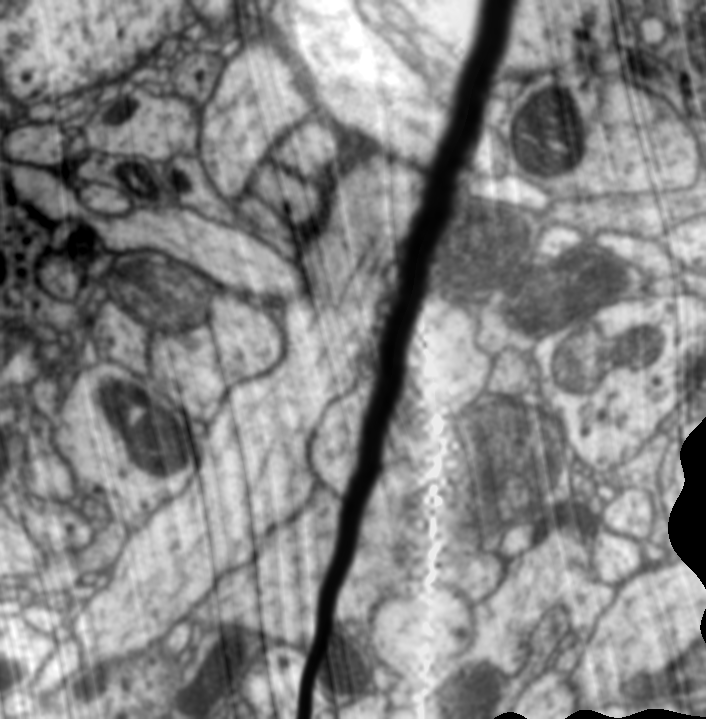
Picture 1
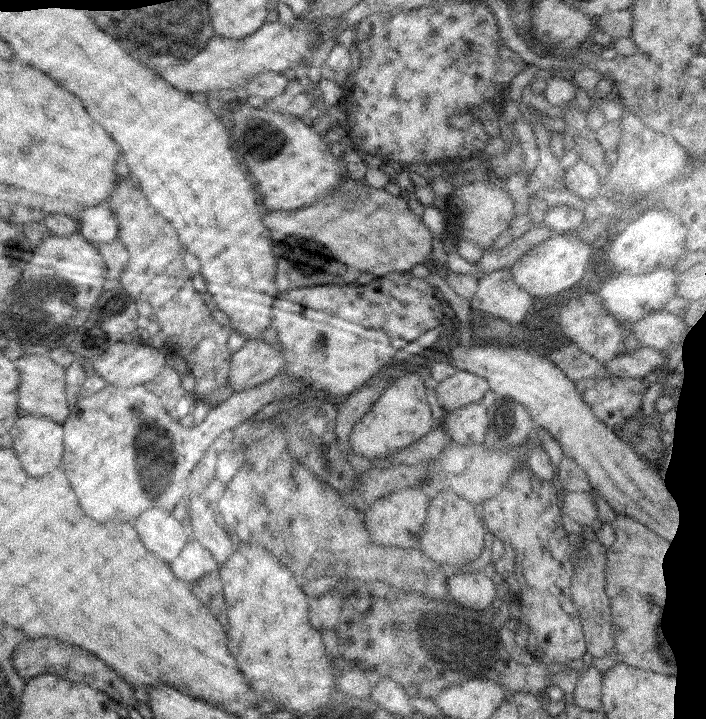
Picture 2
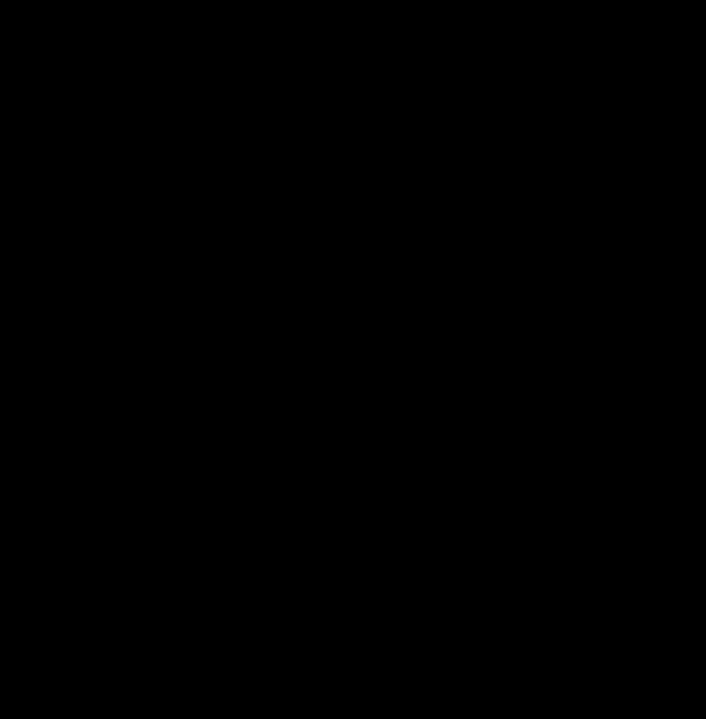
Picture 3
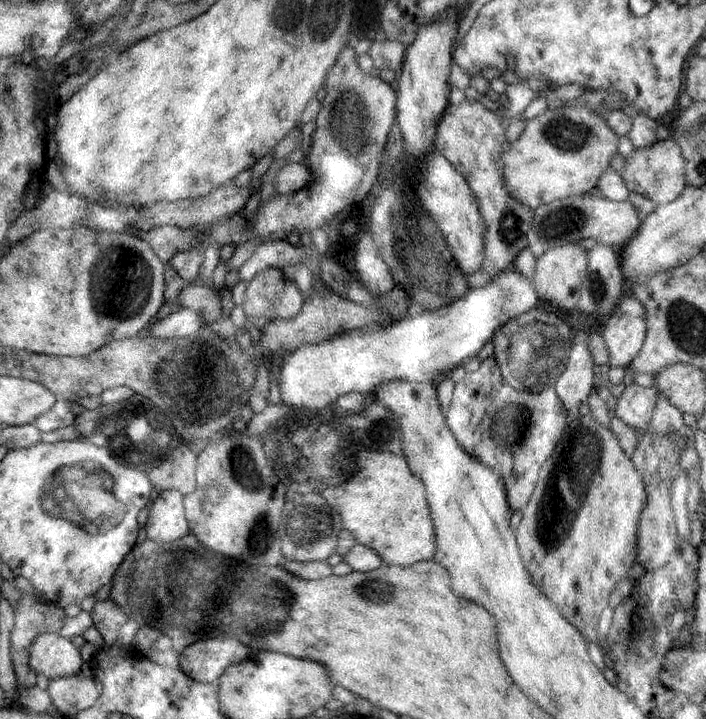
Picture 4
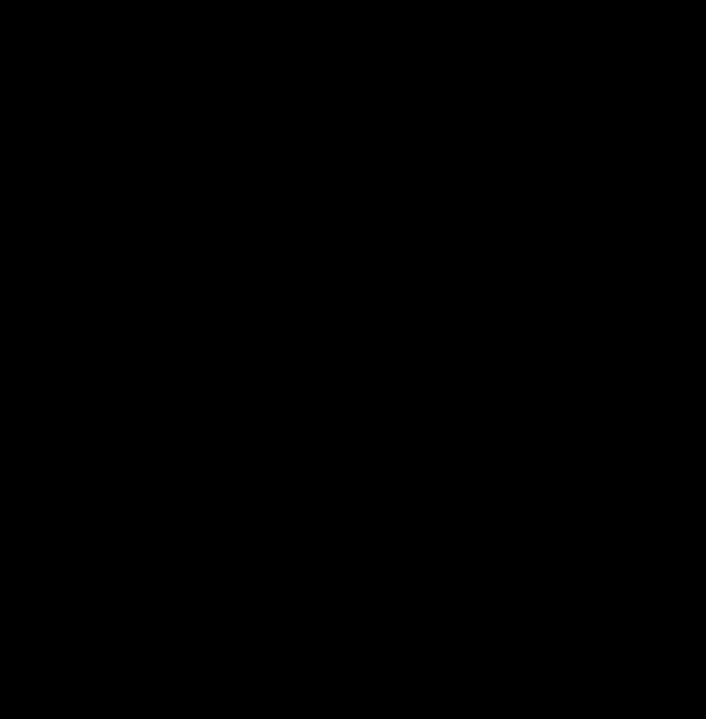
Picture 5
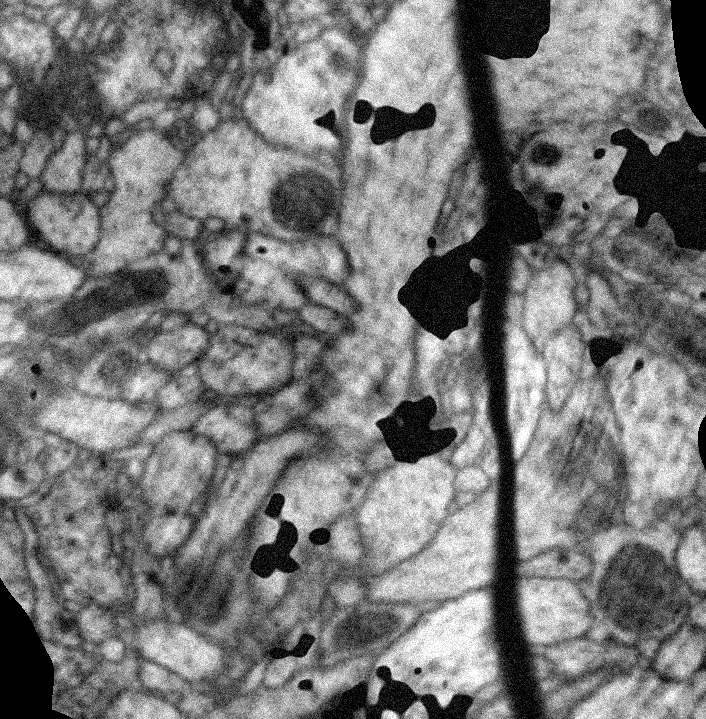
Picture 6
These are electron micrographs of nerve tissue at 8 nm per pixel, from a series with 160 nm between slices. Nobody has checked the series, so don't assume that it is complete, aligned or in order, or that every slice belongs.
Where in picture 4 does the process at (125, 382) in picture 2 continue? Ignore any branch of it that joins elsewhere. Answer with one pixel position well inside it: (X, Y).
(428, 348)

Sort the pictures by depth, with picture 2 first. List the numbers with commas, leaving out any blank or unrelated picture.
2, 6, 1, 4

